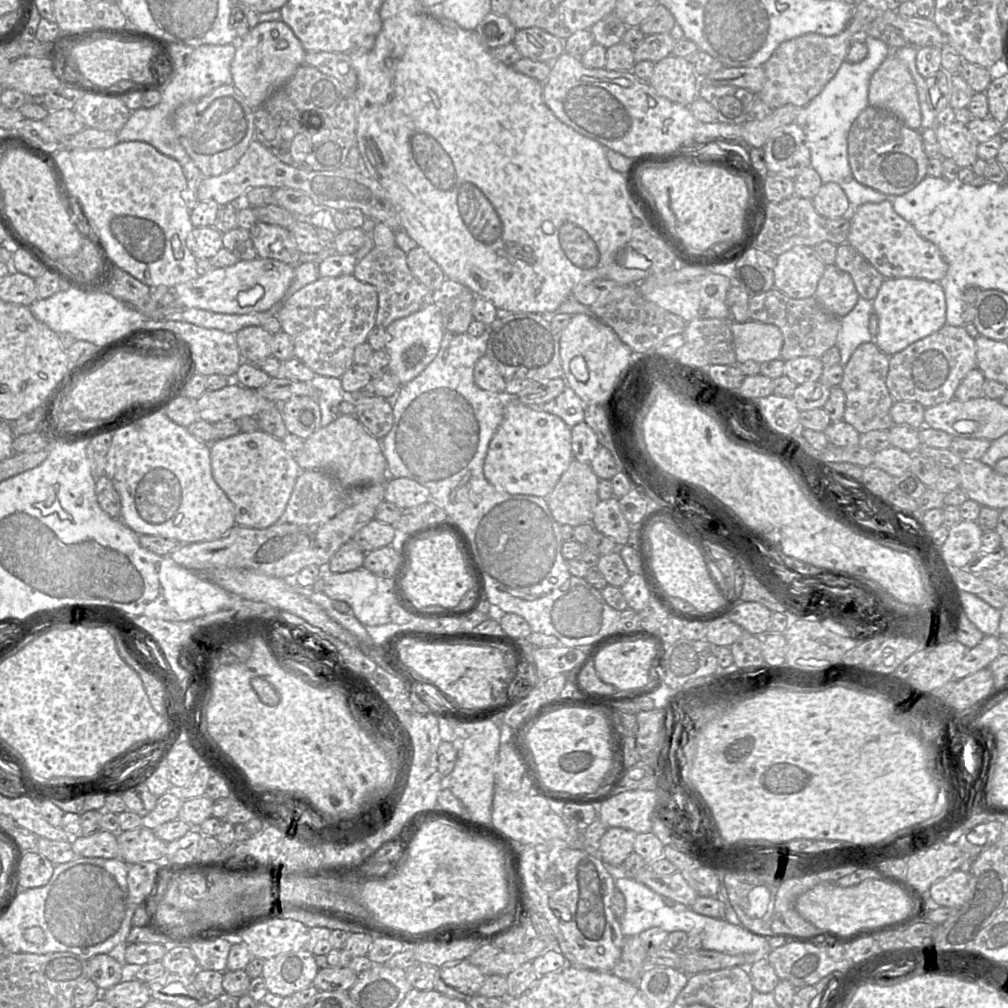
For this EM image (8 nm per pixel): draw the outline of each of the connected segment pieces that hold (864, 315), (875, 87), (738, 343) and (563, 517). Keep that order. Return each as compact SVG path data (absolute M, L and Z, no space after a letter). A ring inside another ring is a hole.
M859 297L854 308L840 318L840 331L836 346L840 351L840 364L843 367L859 345L873 341L868 328L872 313L872 301Z
M891 52L869 82L868 103L888 111L913 130L921 129L918 92L907 66Z
M759 321L730 322L736 364L748 360L759 364L780 358L783 335L780 329Z
M573 459L554 489L545 497L553 518L561 525L568 524L572 527L591 522L600 501L599 481L589 463L581 463Z

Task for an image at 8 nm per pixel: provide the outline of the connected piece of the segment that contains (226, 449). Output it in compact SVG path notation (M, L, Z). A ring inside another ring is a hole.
M257 430L215 440L210 444L212 476L234 504L236 525L264 529L273 525L284 513L301 469L297 461L285 450L282 441Z

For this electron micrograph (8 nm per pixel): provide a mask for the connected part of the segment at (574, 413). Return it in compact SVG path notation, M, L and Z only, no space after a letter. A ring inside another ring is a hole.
M566 386L561 394L547 403L527 406L558 416L570 428L584 421L585 405L569 386Z

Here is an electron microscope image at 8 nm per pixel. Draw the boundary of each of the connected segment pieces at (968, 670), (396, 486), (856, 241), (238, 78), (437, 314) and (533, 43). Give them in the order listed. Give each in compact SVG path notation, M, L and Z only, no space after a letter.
M984 636L978 645L967 650L955 668L952 680L961 680L988 667L1002 653L1002 650L998 636Z
M389 478L386 481L385 500L400 509L423 506L430 500L430 491L409 478Z
M889 201L862 204L851 209L848 216L850 228L847 243L885 279L909 277L940 282L946 275L948 266L938 247L920 236L910 223L894 211Z
M280 20L259 22L236 45L230 71L233 86L253 109L262 105L304 64L305 49L292 29Z
M431 303L425 308L393 321L386 328L388 341L385 351L389 355L389 372L394 374L402 385L418 376L437 355L445 332L441 306Z
M538 27L518 29L513 40L522 57L552 63L564 51L564 40Z

